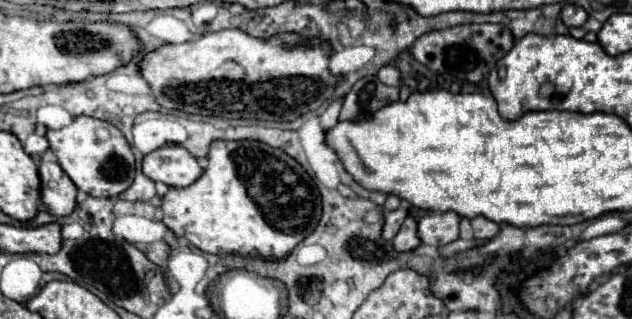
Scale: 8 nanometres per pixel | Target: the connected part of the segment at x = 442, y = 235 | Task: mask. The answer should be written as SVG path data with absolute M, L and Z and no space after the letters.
M453 211L447 213L427 213L419 219L419 239L427 245L447 245L459 239L461 217Z

